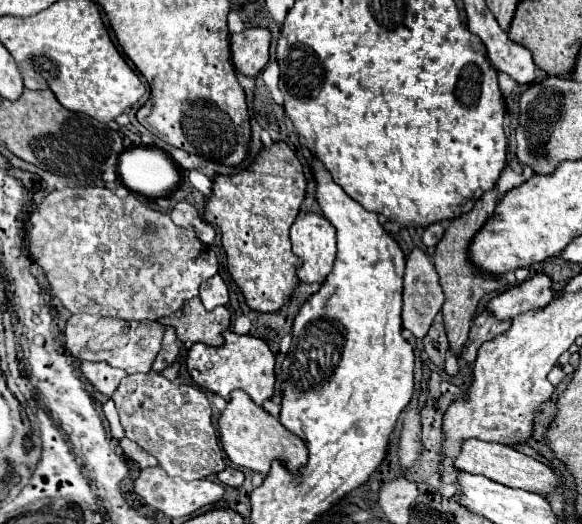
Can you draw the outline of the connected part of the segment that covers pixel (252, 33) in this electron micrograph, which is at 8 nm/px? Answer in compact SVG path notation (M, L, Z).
M249 27L231 35L231 59L237 71L255 77L269 61L271 33L265 27Z

